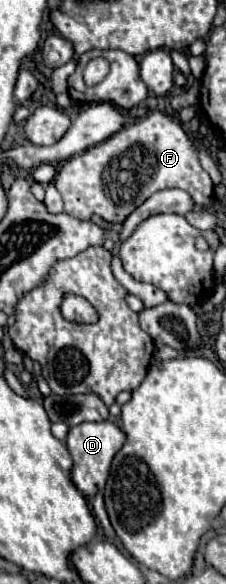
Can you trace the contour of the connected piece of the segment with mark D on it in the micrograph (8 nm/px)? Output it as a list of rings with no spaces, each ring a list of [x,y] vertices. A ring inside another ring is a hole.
[[[112,421],[80,423],[80,425],[70,429],[66,445],[68,445],[68,451],[70,451],[72,459],[74,459],[72,481],[74,481],[74,485],[78,487],[78,491],[84,497],[92,499],[100,489],[104,489],[104,483],[108,479],[108,473],[110,473],[112,459],[122,449],[124,441],[126,441],[126,433],[118,425],[114,425]]]

